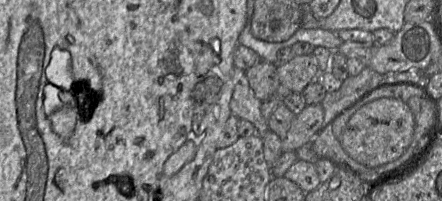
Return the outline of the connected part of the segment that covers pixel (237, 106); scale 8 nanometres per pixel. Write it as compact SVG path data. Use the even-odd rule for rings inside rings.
M234 67L234 90L230 101L232 115L251 122L262 137L269 130L268 121L261 113L261 102L251 89L244 70Z

